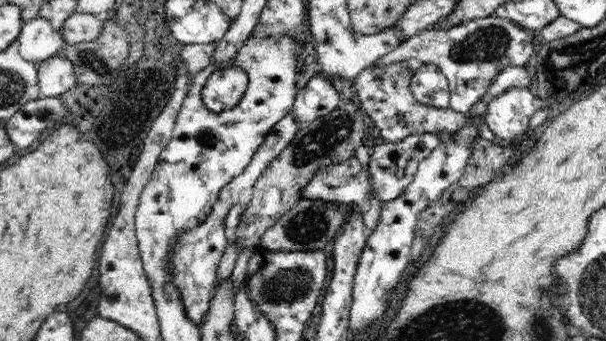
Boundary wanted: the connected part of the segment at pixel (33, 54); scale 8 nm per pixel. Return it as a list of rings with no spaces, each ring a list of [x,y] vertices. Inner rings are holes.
[[[39,16],[22,23],[17,40],[20,56],[34,64],[62,54],[68,45],[60,30]]]

